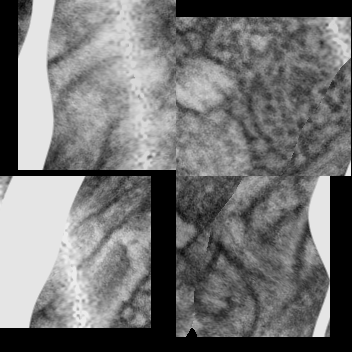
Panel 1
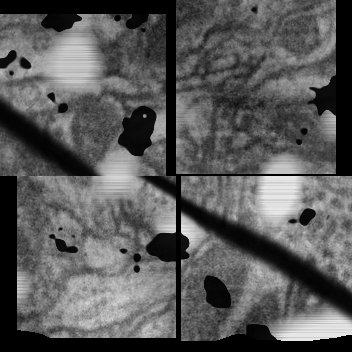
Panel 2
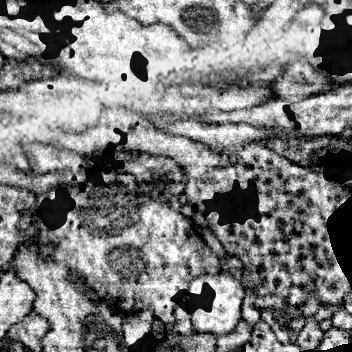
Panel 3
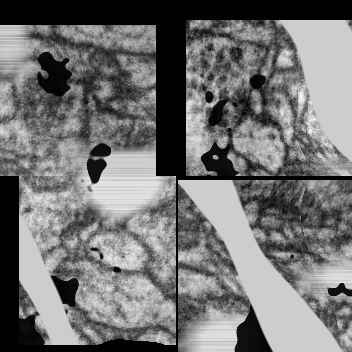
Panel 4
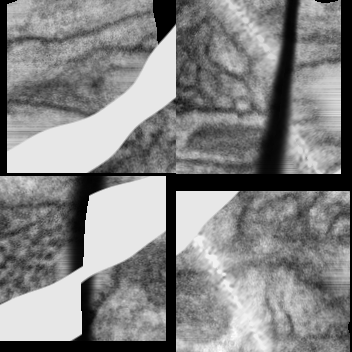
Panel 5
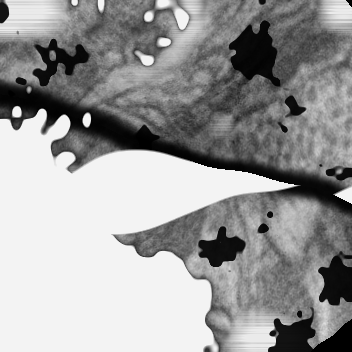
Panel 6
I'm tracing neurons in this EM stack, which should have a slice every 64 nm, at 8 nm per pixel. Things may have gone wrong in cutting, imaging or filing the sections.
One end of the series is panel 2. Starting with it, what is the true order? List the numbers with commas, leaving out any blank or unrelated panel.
2, 4, 6, 1, 5, 3

